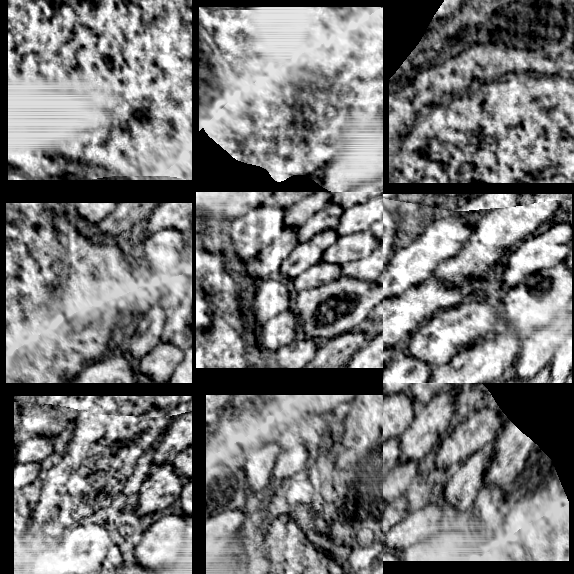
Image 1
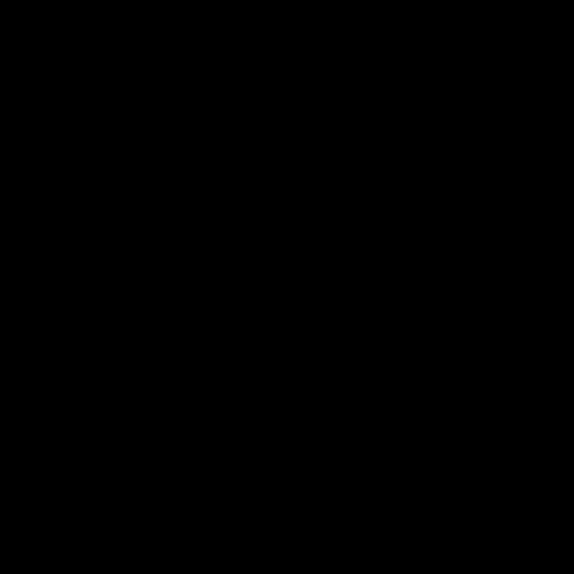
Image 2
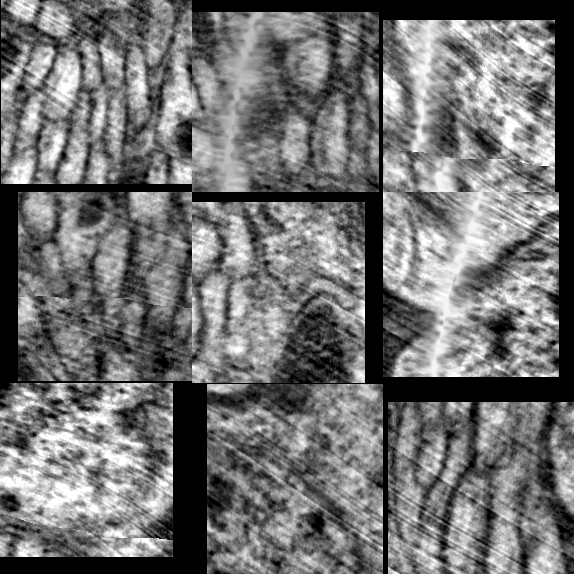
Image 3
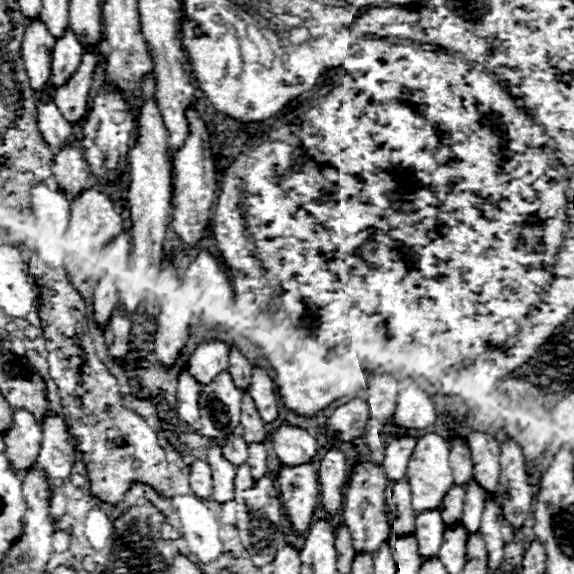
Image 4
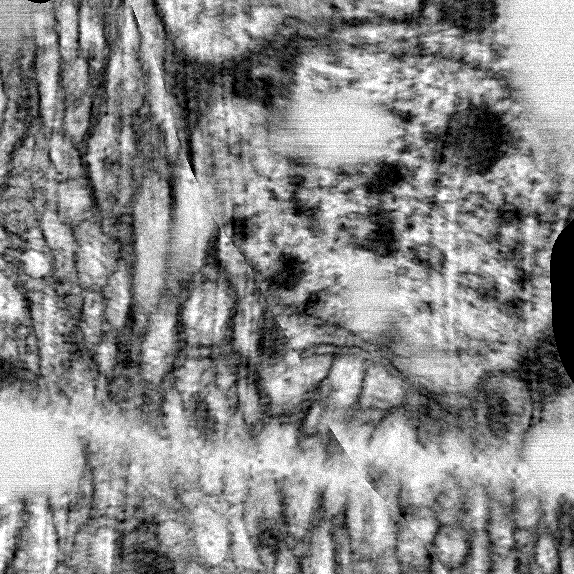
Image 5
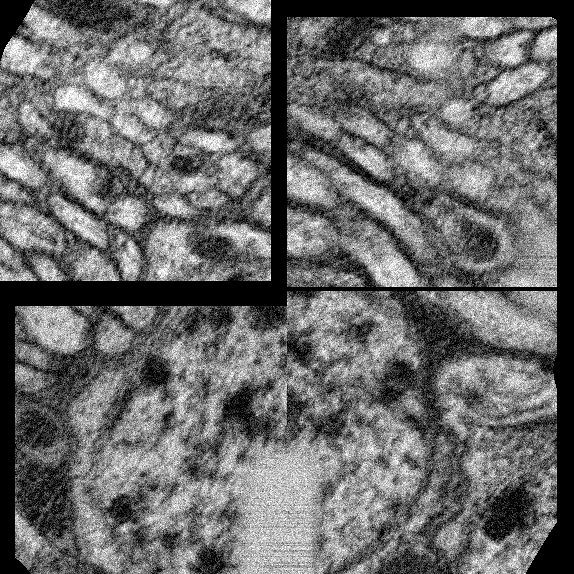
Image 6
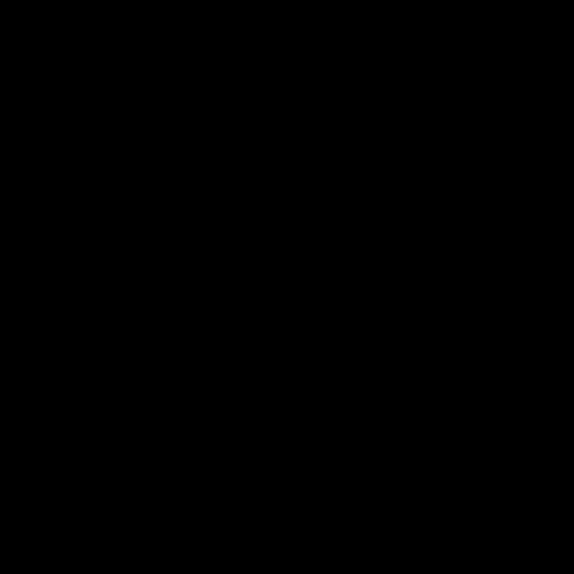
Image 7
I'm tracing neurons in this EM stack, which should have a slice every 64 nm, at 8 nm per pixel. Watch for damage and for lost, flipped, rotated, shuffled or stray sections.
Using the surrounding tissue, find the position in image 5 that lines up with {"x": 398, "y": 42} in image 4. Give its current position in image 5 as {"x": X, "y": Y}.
{"x": 393, "y": 57}

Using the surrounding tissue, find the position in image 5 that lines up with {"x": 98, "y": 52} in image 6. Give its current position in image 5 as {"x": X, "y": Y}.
{"x": 194, "y": 564}

